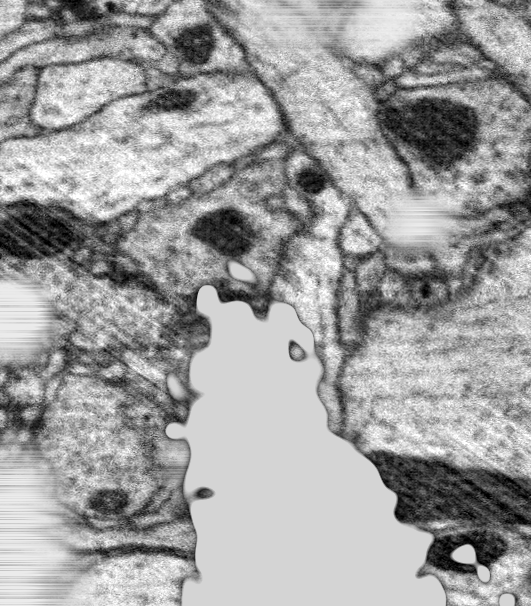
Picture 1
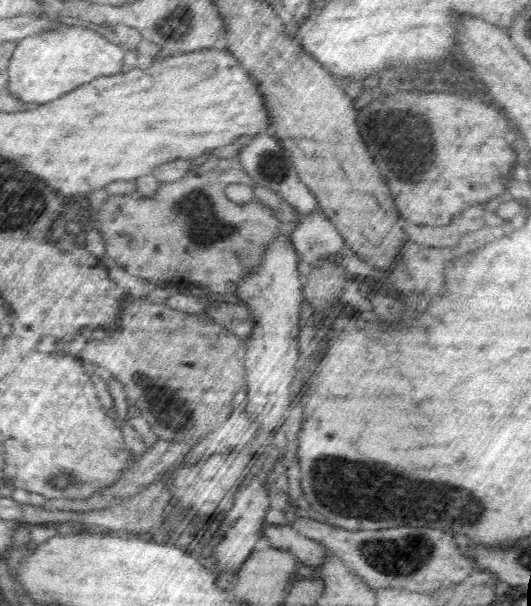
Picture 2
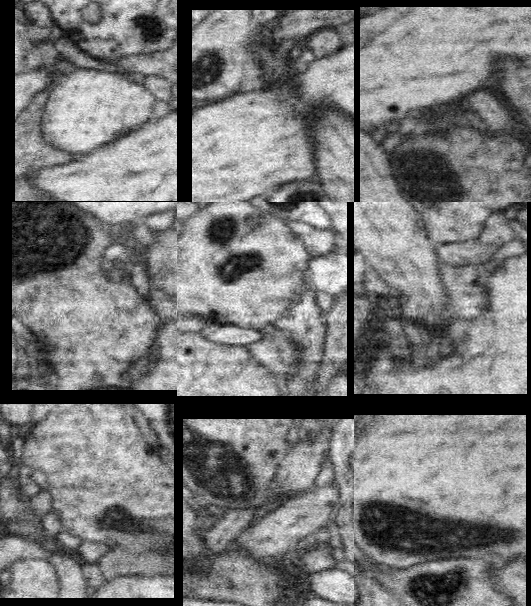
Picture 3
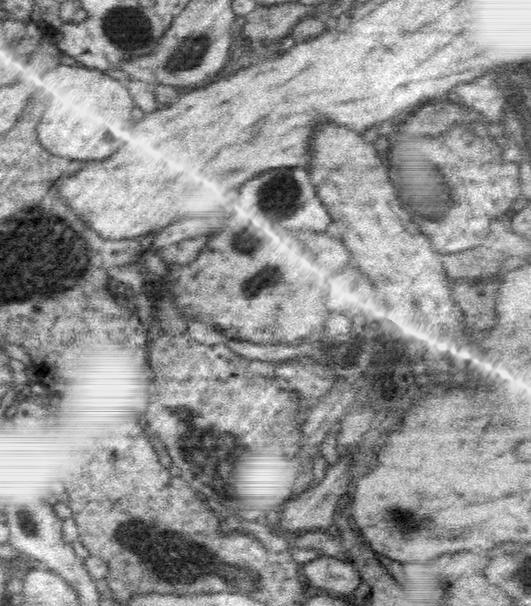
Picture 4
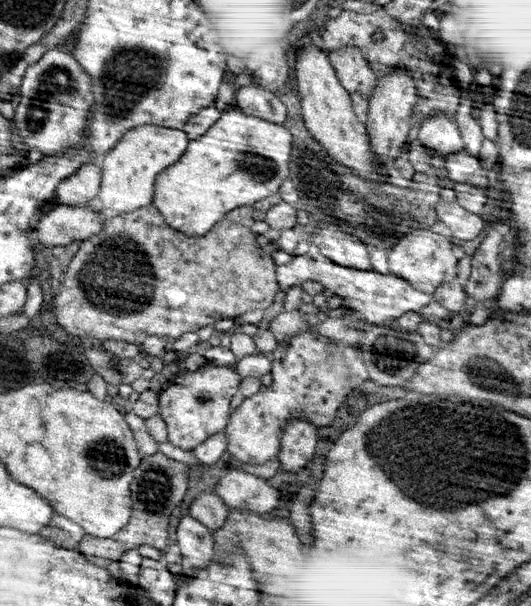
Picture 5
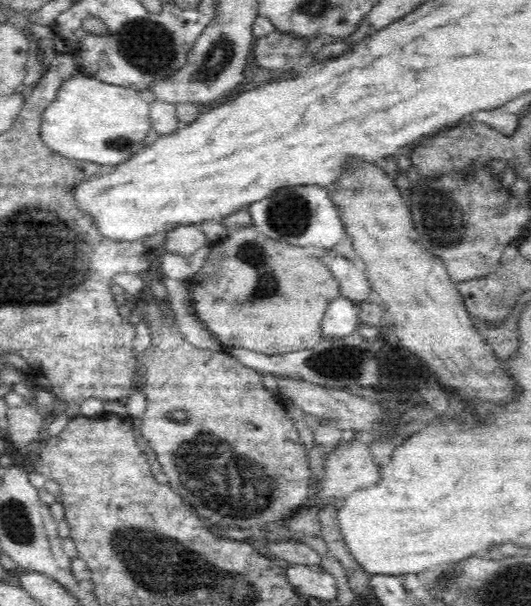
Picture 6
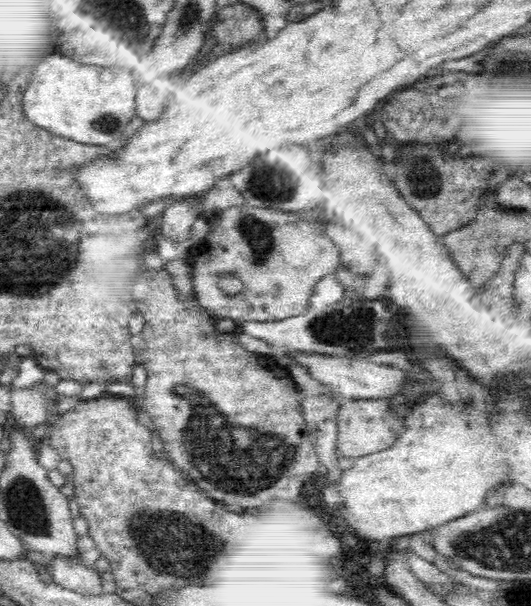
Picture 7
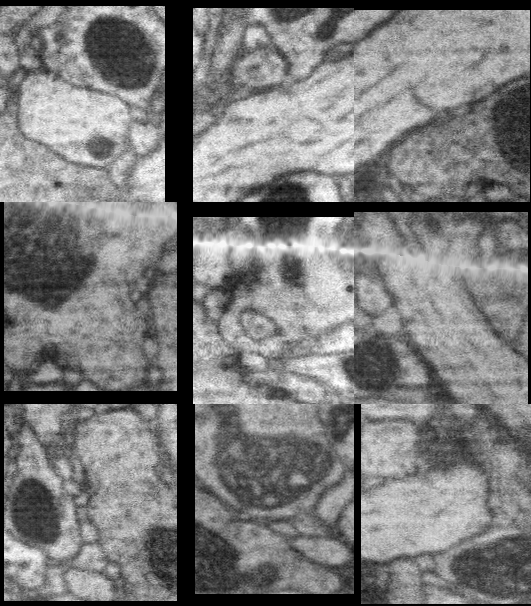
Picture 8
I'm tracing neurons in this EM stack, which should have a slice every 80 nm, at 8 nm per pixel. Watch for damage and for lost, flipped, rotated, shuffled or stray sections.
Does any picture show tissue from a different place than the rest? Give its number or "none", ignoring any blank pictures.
5

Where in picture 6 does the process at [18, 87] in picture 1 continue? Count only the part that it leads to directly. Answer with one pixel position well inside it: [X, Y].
[19, 157]

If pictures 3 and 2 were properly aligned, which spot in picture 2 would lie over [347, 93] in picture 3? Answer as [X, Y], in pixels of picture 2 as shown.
[319, 53]

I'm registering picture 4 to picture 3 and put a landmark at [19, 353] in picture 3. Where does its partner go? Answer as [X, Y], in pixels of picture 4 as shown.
[15, 372]

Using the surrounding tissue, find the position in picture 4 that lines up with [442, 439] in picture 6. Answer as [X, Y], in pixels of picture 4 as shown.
[450, 426]

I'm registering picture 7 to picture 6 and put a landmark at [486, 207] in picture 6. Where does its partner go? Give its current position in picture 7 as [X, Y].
[462, 154]

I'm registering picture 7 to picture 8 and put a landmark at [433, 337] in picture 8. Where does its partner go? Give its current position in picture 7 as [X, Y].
[428, 298]

